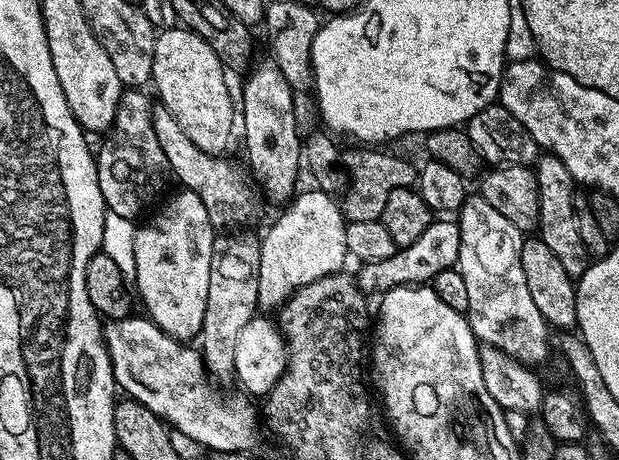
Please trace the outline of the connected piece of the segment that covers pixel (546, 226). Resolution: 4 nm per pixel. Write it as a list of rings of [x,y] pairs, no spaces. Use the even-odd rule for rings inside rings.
[[[544,155],[535,162],[534,172],[536,174],[536,186],[540,192],[539,240],[544,241],[546,247],[550,247],[550,251],[554,251],[554,255],[558,255],[558,263],[562,263],[562,267],[573,279],[579,279],[579,277],[588,270],[590,254],[588,248],[582,243],[582,235],[578,235],[578,219],[576,218],[574,203],[572,202],[574,182],[570,171],[566,167],[566,163],[562,163],[562,159],[551,155]]]

